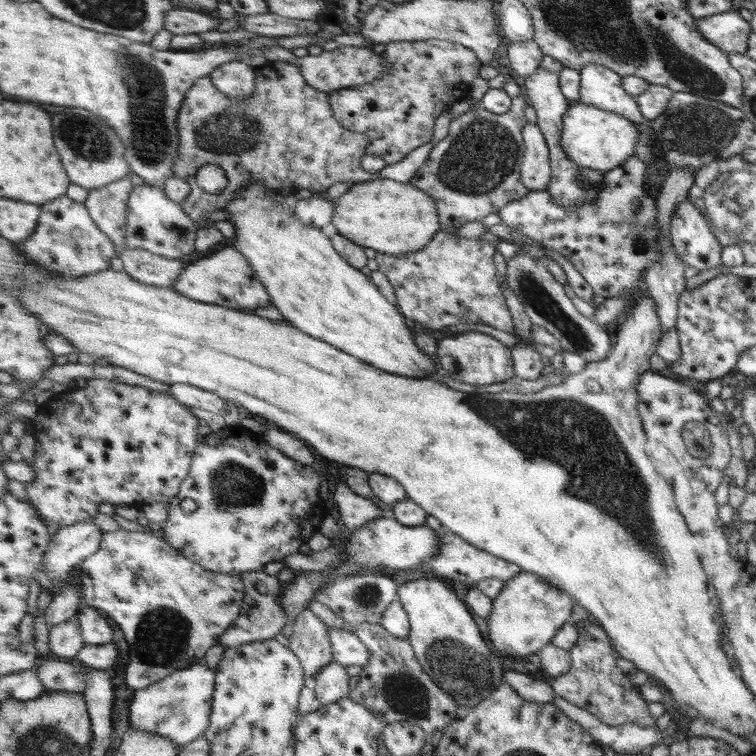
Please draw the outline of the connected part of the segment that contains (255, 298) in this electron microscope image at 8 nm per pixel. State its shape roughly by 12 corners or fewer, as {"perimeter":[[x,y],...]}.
{"perimeter":[[230,243],[187,264],[173,287],[199,302],[273,305],[251,262]]}

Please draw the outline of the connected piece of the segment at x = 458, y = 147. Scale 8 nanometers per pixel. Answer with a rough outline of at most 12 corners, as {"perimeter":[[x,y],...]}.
{"perimeter":[[526,96],[475,107],[410,180],[443,230],[499,214],[522,181]]}

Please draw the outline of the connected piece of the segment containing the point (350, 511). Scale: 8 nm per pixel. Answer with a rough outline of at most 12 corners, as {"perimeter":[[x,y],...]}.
{"perimeter":[[346,482],[334,484],[331,500],[351,532],[386,517],[375,501]]}

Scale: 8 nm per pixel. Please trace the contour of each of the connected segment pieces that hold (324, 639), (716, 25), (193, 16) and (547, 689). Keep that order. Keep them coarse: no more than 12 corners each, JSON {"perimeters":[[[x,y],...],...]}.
{"perimeters":[[[308,609],[288,646],[311,685],[334,661],[330,628]],[[737,11],[694,20],[724,53],[745,53],[750,28]],[[193,9],[167,12],[165,29],[173,36],[216,30],[218,15]],[[513,670],[509,683],[521,698],[546,707],[554,702],[551,683]]]}

